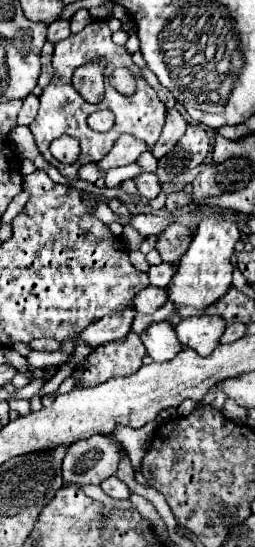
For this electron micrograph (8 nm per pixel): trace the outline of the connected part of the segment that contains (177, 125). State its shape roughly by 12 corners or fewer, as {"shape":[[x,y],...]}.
{"shape":[[168,110],[166,126],[158,144],[152,148],[154,158],[162,158],[186,132],[184,116]]}

